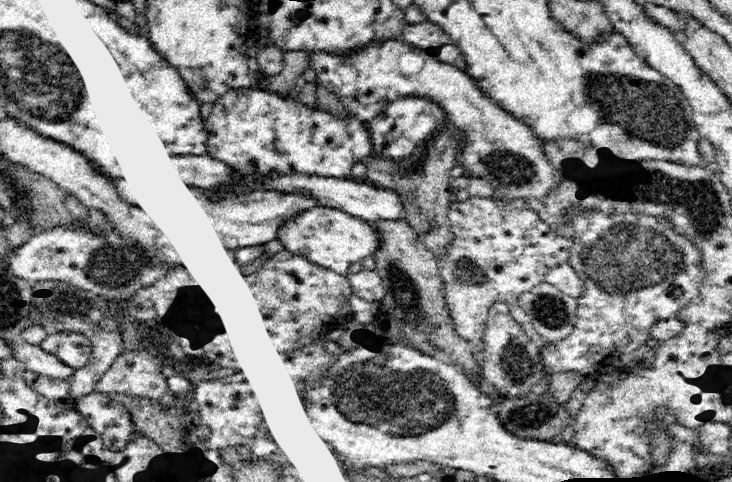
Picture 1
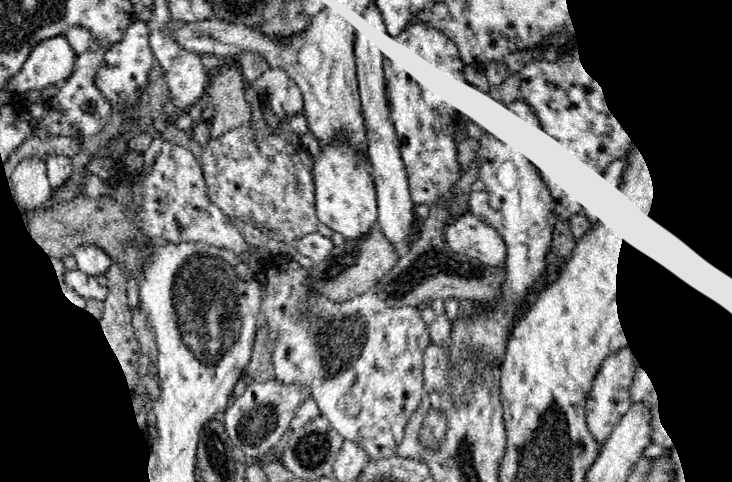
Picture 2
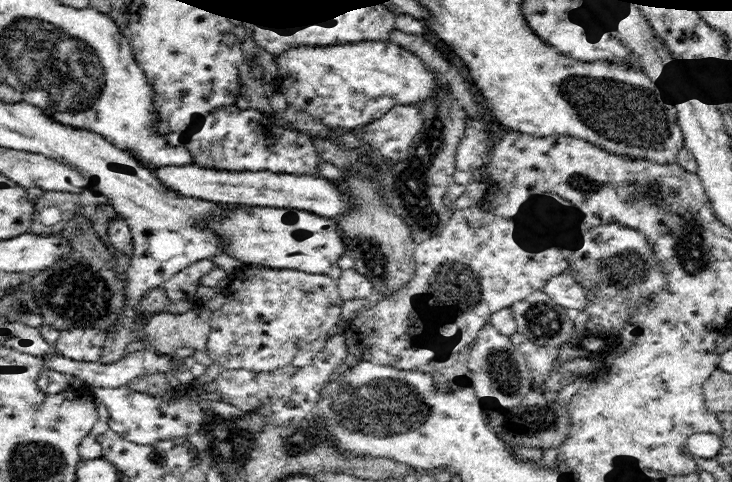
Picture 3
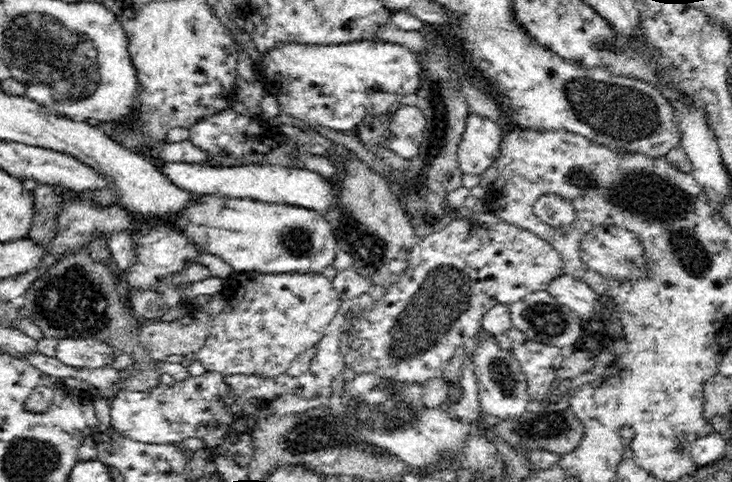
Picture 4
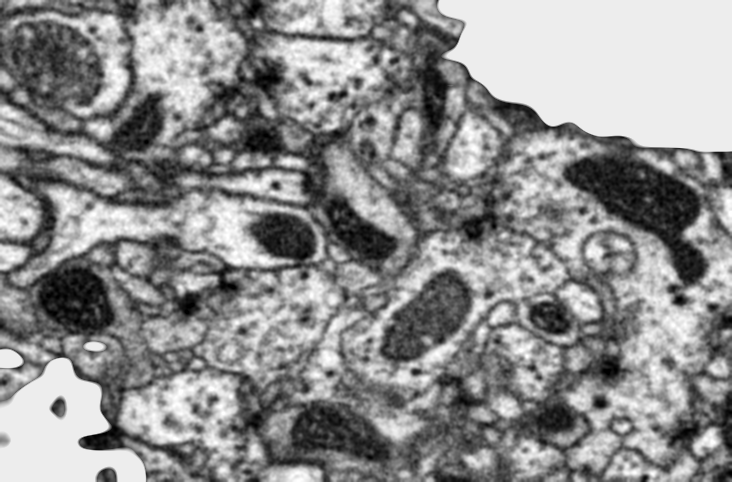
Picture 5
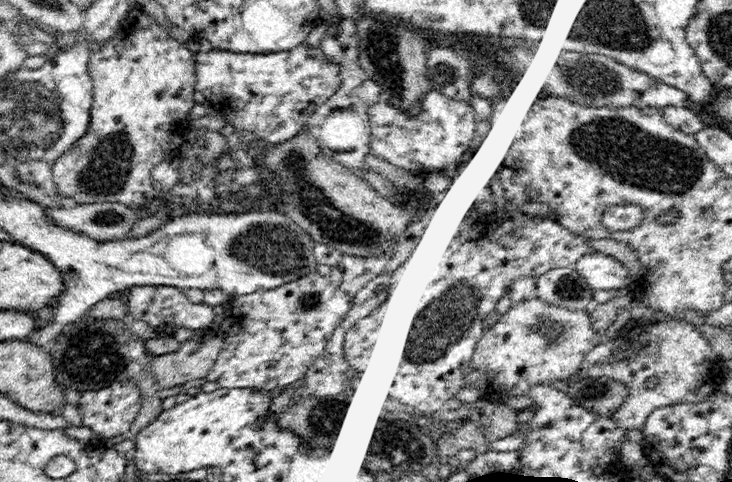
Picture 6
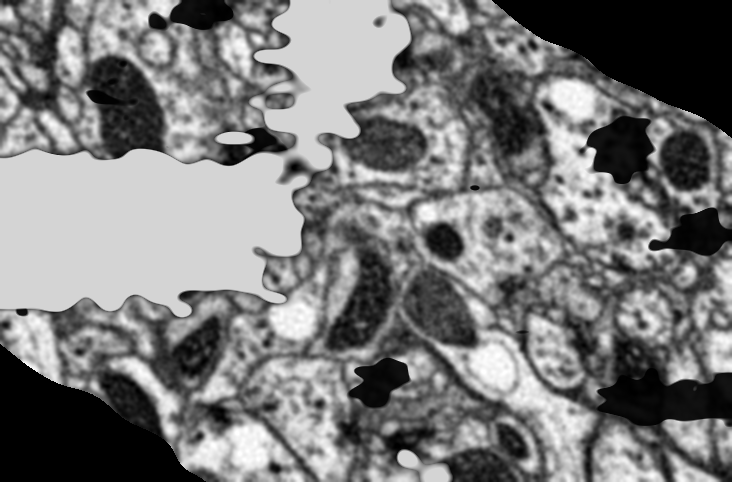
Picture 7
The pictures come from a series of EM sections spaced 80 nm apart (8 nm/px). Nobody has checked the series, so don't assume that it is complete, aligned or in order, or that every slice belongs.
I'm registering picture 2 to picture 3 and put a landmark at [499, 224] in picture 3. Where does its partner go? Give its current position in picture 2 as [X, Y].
[409, 369]

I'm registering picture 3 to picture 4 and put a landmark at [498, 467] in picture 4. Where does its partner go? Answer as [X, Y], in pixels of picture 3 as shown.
[494, 460]

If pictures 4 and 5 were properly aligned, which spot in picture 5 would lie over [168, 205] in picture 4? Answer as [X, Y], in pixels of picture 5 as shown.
[168, 207]

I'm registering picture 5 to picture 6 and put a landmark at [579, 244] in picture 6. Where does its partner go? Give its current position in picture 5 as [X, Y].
[562, 272]

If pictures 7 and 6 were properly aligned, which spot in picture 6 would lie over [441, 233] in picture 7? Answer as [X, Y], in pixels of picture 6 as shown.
[317, 305]

